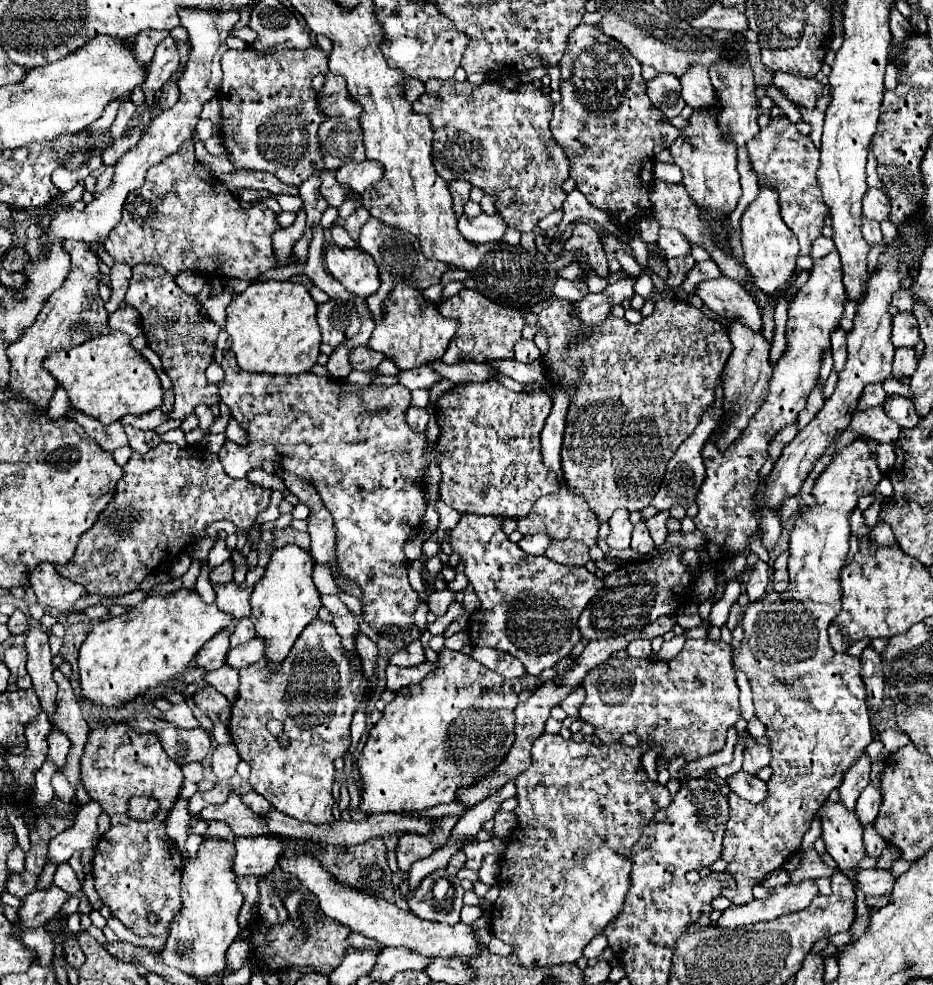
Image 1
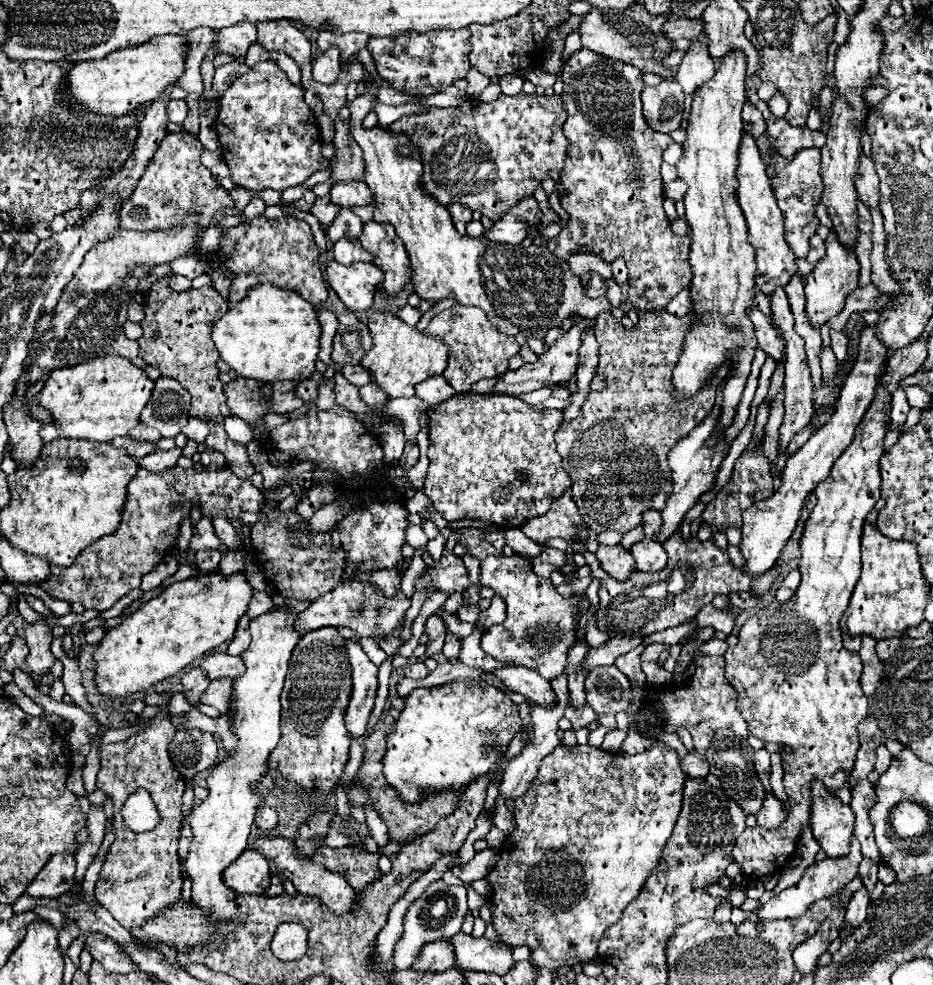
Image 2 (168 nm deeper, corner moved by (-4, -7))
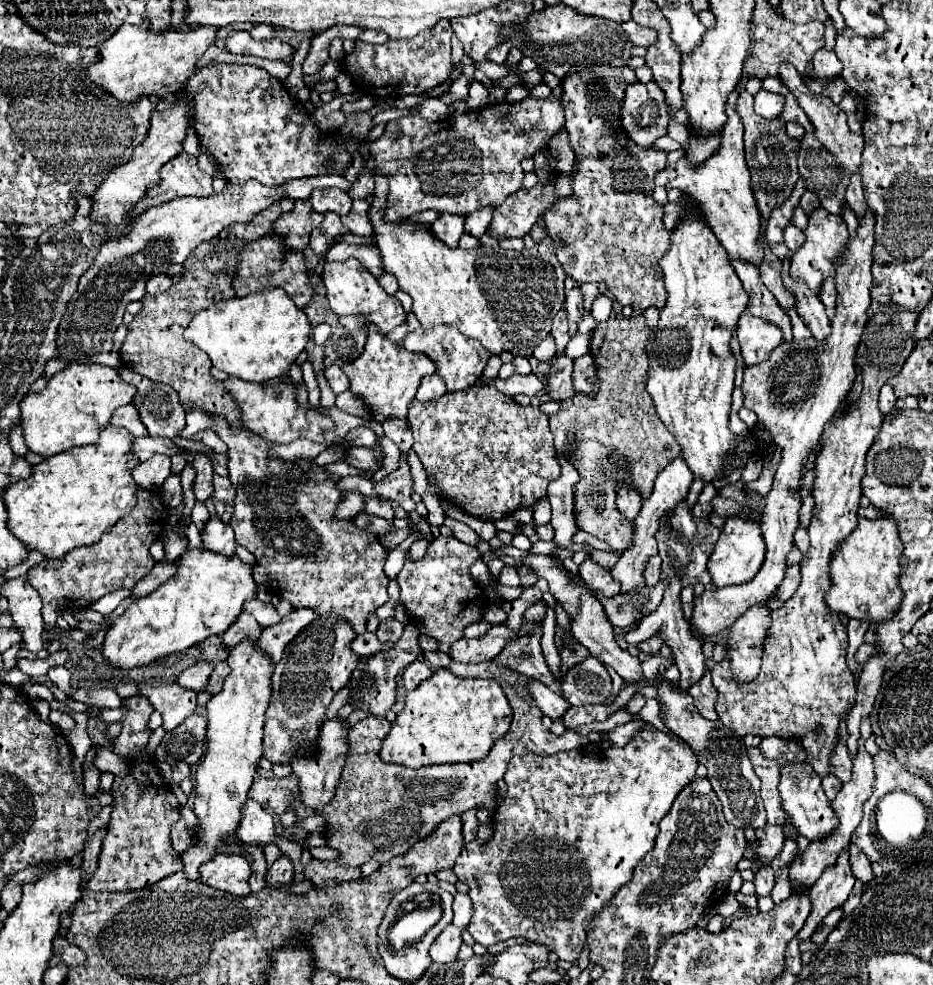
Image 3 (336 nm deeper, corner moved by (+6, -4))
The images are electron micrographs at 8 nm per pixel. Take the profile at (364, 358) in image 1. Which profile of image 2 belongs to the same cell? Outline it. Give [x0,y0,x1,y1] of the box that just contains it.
[343,365,371,387]

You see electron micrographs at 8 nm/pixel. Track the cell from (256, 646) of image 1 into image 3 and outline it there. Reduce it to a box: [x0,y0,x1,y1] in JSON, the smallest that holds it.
[177,662,211,692]

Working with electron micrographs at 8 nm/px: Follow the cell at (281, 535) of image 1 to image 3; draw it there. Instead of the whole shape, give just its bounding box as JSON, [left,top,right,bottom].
[181,408,389,634]

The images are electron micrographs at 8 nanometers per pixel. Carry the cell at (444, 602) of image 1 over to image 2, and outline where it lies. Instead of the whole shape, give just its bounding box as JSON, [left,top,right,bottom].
[419,615,445,661]

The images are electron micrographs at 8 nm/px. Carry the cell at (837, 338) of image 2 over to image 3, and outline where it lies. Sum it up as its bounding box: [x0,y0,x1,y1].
[781,258,831,340]

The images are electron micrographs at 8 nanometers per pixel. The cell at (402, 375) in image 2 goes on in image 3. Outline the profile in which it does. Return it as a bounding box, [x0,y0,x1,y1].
[341,328,435,424]

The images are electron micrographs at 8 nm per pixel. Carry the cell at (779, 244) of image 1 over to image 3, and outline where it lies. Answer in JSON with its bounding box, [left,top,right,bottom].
[669,104,763,260]

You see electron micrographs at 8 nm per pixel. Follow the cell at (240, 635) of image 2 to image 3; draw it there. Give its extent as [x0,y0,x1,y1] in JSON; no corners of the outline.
[223,612,261,648]

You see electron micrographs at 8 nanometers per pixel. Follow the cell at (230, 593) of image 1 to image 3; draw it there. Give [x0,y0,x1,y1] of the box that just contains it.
[245,600,281,628]

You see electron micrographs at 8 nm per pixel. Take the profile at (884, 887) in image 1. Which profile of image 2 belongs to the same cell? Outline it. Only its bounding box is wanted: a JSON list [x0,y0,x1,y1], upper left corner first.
[845,887,869,925]

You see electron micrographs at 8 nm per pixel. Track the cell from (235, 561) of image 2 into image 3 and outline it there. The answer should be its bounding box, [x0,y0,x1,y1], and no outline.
[201,514,235,556]

